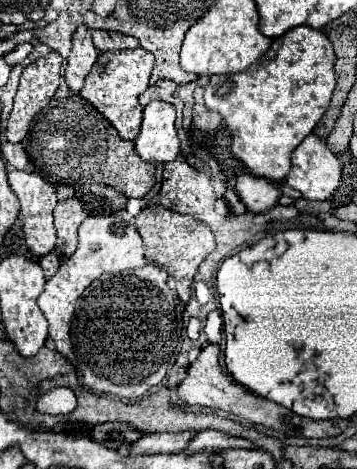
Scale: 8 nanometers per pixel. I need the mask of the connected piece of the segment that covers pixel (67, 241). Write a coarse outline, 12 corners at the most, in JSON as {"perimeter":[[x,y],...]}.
{"perimeter":[[77,198],[55,206],[57,250],[71,256],[87,218]]}

